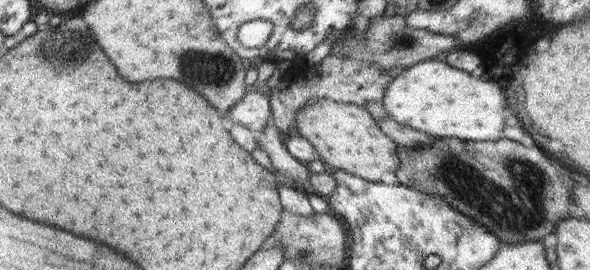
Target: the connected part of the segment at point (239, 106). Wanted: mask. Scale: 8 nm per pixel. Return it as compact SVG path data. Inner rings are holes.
M252 89L228 111L229 120L249 128L256 134L266 128L272 117L272 108L268 93L262 94Z

